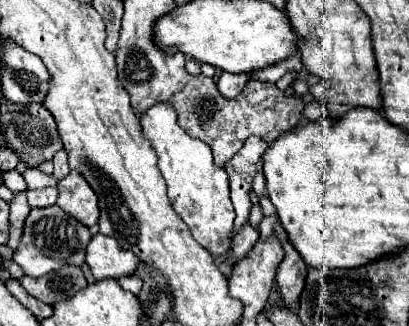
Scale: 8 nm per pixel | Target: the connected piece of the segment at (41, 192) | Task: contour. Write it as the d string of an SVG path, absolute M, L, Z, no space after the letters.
M38 188L38 190L24 190L30 208L44 208L56 204L58 190L56 188Z

